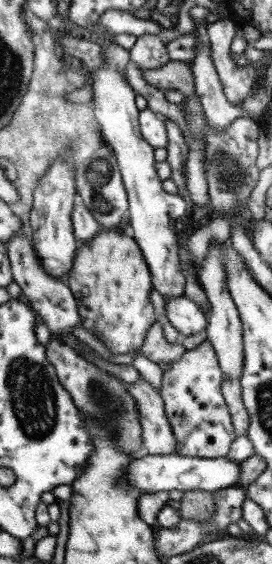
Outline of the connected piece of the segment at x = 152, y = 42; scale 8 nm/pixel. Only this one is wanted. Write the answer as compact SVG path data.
M146 34L137 37L131 52L131 61L144 70L156 70L171 62L168 44L164 44L158 35Z

